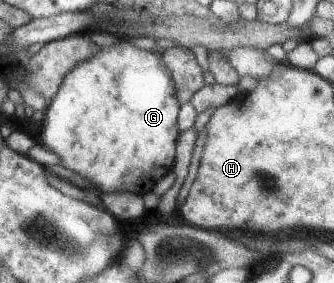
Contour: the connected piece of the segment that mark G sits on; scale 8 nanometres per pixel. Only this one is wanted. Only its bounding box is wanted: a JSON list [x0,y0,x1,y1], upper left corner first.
[40,37,180,196]

